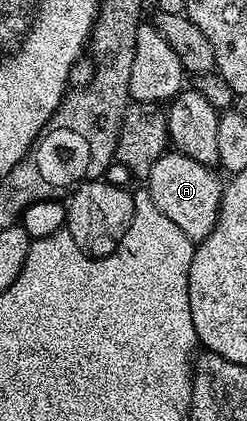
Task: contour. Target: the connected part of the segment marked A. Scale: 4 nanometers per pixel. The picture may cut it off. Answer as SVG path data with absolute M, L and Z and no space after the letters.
M172 149L154 161L146 176L147 195L154 205L158 205L158 209L162 209L162 213L166 213L166 217L170 217L170 221L174 221L174 225L178 225L178 229L182 229L182 233L186 233L193 244L201 243L212 232L220 212L220 198L224 196L225 184L222 179L220 183L216 173L213 168Z

